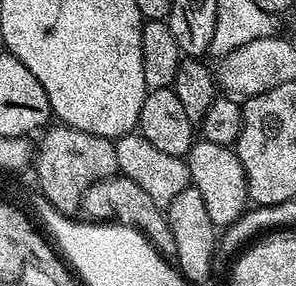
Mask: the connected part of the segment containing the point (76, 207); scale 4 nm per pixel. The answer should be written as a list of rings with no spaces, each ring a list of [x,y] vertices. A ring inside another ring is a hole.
[[[62,124],[52,125],[43,136],[39,144],[37,142],[37,153],[33,158],[35,178],[39,181],[37,190],[63,214],[78,215],[83,197],[92,184],[119,174],[115,143],[112,139],[93,136],[89,132],[81,132],[77,128]]]

